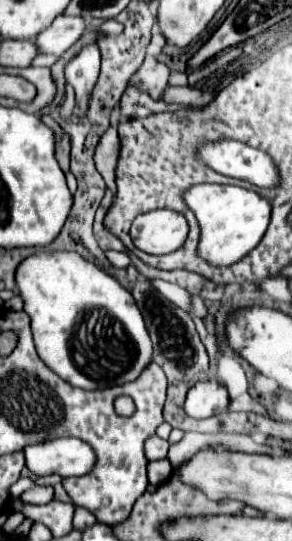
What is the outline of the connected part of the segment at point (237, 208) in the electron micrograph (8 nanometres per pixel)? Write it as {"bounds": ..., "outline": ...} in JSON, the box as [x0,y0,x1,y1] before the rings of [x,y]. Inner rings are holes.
{"bounds":[185,184,269,266],"outline":[[[197,184],[185,192],[185,202],[191,206],[201,226],[199,254],[213,266],[233,264],[243,258],[251,246],[259,244],[269,224],[269,202],[259,194],[239,186]]]}

